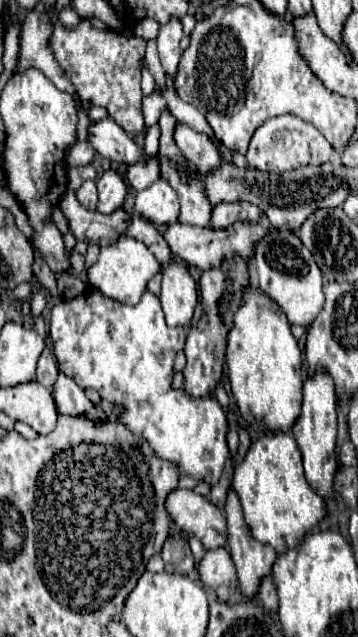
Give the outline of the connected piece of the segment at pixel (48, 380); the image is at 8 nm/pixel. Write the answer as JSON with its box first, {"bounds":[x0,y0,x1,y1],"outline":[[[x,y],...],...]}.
{"bounds":[36,348,58,393],"outline":[[[45,348],[37,363],[36,380],[52,393],[58,371],[53,353],[49,348]]]}

